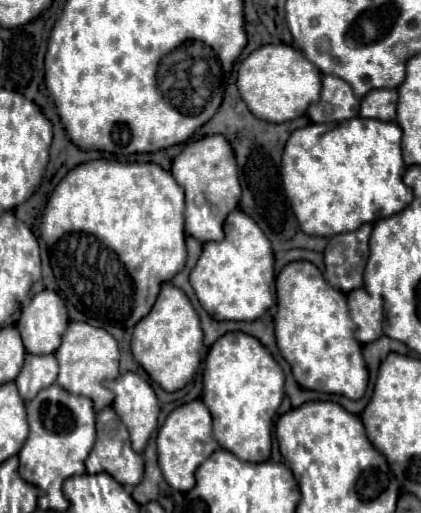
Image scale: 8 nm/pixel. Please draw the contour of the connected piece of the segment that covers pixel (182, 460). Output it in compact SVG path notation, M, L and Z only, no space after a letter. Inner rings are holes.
M199 398L175 408L167 416L165 424L161 426L161 430L157 434L157 454L159 454L161 472L167 480L167 484L179 492L189 492L193 488L193 482L195 482L193 474L195 474L197 466L205 458L209 458L209 454L217 448L219 446L211 434L211 414Z

